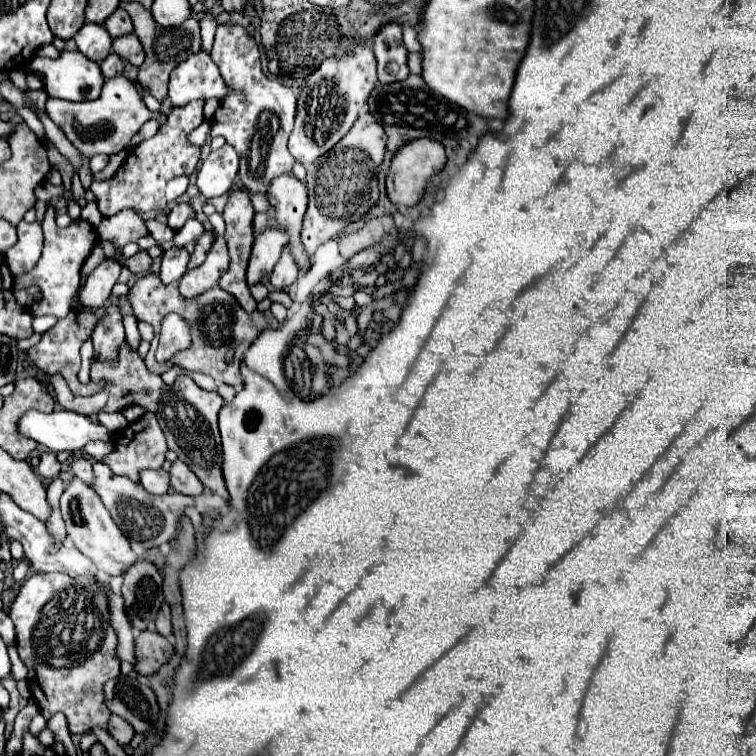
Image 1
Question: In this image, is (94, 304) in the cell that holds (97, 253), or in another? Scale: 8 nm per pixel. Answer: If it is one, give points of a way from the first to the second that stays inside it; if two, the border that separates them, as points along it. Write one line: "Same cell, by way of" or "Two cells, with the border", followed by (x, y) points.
Two cells, with the border (82, 279), (85, 279), (98, 265), (100, 265), (100, 263), (106, 261), (107, 258)

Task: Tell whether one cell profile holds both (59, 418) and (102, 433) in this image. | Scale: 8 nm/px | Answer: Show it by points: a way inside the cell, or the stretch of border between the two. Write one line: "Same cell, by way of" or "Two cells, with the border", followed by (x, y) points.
Same cell, by way of (80, 431)

